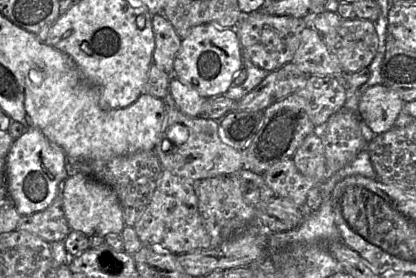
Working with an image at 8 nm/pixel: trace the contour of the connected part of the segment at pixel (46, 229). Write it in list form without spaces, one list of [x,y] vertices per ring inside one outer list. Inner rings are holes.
[[[63,183],[51,205],[42,211],[21,216],[17,229],[28,231],[49,243],[64,241],[71,228],[63,210],[62,192]]]

